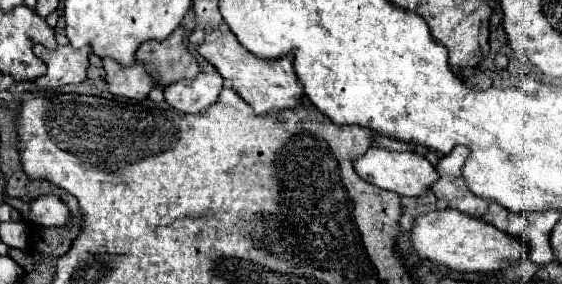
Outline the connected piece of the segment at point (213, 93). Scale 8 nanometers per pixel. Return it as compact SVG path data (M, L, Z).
M200 71L194 81L174 83L164 89L166 103L182 113L204 113L208 111L220 95L222 77L218 73Z

